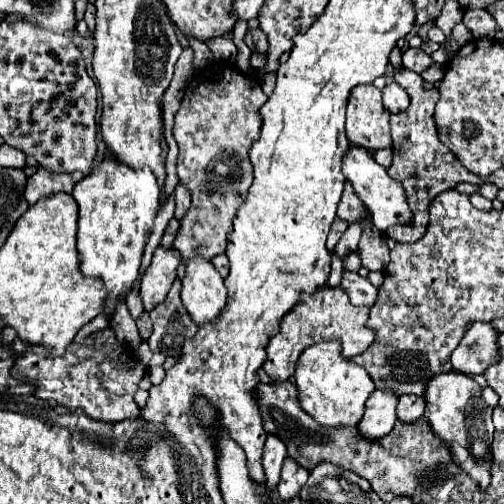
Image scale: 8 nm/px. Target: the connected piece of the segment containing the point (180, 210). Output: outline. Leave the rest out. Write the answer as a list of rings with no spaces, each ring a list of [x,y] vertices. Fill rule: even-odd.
[[[182,182],[176,184],[176,188],[174,188],[174,198],[176,198],[174,218],[180,220],[180,218],[186,214],[186,210],[190,208],[190,192],[188,192],[188,188],[186,188]]]

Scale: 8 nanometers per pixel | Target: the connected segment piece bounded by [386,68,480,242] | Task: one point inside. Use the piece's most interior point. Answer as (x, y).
(425, 168)

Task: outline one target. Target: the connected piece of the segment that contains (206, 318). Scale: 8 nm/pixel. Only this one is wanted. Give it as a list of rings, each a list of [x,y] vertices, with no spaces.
[[[190,258],[186,260],[186,276],[182,278],[180,296],[192,320],[202,326],[220,314],[226,304],[228,290],[210,260]]]

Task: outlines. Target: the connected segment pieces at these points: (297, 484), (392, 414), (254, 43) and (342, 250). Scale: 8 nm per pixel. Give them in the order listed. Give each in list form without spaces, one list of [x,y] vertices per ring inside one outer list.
[[[290,458],[286,460],[286,464],[282,466],[282,478],[278,484],[278,496],[280,500],[288,502],[292,498],[296,498],[302,490],[302,486],[308,480],[308,470],[302,470],[298,464],[290,462]]]
[[[376,388],[366,402],[364,418],[358,424],[362,434],[366,434],[366,438],[370,440],[386,436],[398,420],[396,406],[398,406],[398,394],[394,394],[394,390]]]
[[[248,28],[246,36],[244,36],[244,42],[246,42],[252,50],[256,50],[256,52],[266,52],[266,50],[268,50],[266,34],[264,34],[260,28],[254,28],[254,30]]]
[[[358,224],[354,226],[348,226],[348,230],[344,232],[344,236],[340,238],[340,242],[336,244],[334,248],[334,254],[340,256],[342,260],[350,254],[350,252],[356,252],[358,250],[358,240],[360,240],[360,234],[362,234],[362,228]]]

